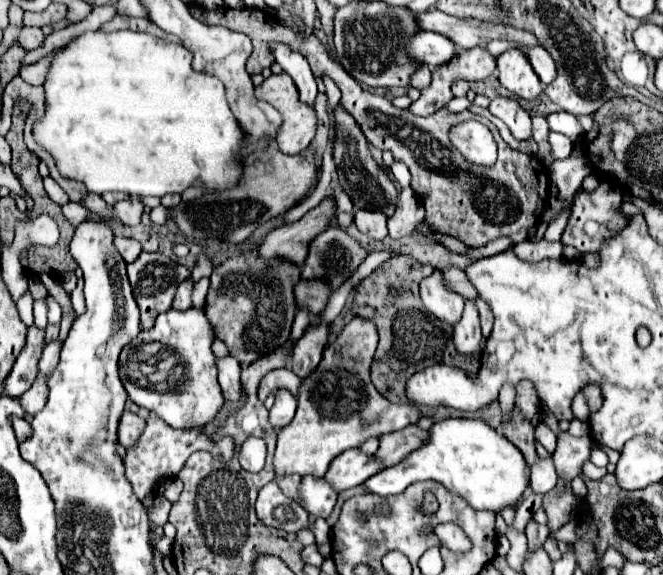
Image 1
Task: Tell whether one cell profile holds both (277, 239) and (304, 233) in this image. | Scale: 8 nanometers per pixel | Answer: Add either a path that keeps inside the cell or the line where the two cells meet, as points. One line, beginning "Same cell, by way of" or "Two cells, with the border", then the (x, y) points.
Same cell, by way of (290, 232)

